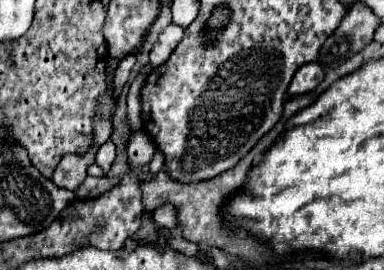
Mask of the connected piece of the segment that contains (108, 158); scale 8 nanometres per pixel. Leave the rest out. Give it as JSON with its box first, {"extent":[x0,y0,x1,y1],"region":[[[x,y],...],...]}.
{"extent":[95,140,115,176],"region":[[[107,140],[107,142],[99,148],[99,152],[97,152],[97,160],[95,160],[95,162],[99,164],[99,168],[103,170],[105,176],[109,174],[109,168],[111,168],[113,160],[115,160],[115,144],[113,144],[111,140]]]}

